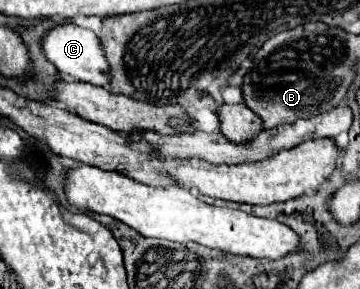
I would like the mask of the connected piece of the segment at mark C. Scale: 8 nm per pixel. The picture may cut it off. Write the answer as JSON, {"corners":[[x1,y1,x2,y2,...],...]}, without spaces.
{"corners":[[74,22,58,24,52,30,44,32,44,36,40,40,40,48,42,48,42,54,64,76,72,76,80,82,88,82,88,84,94,84,94,86,104,86,108,82,108,64,106,64,106,58,102,56,100,42,98,42,98,38,92,30,82,28]]}

